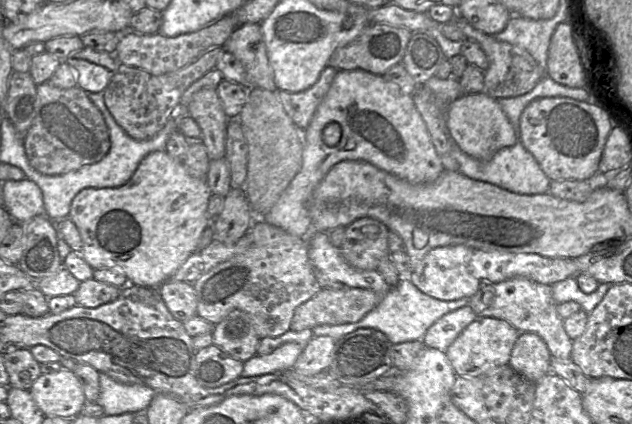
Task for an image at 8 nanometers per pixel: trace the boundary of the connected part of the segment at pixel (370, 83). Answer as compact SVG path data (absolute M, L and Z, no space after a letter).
M338 70L324 99L318 105L305 130L302 130L302 166L275 205L263 220L286 232L306 238L312 231L308 201L314 189L328 171L344 160L363 160L411 183L426 183L437 179L444 166L431 141L426 124L416 109L412 95L403 93L399 86L365 70Z

